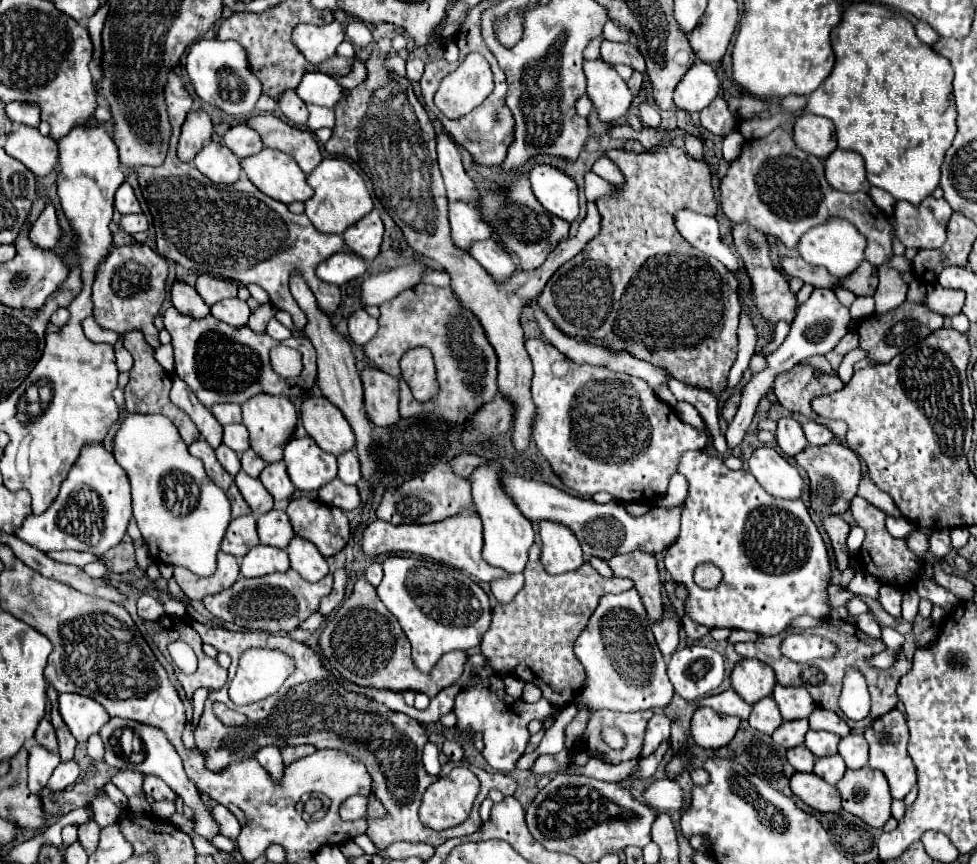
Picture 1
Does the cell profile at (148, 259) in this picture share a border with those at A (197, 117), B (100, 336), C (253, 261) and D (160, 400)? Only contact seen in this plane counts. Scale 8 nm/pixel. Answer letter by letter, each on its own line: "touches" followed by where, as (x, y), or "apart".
A: apart
B: touches (104, 328)
C: touches (161, 255)
D: touches (143, 336)

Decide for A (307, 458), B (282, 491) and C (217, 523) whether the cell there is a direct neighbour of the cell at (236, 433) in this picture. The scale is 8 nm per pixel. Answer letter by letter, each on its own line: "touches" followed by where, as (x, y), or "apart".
A: apart
B: apart
C: apart

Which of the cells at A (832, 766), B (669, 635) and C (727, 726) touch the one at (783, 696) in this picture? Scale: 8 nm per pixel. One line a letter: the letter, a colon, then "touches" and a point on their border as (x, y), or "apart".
A: apart
B: apart
C: apart

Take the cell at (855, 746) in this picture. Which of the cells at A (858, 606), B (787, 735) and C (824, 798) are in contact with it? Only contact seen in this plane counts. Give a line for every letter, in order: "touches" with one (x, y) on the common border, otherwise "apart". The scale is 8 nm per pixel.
A: apart
B: apart
C: apart

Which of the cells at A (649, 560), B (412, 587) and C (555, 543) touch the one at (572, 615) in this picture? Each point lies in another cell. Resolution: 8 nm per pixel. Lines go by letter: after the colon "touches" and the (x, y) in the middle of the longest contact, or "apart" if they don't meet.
A: touches (626, 577)
B: touches (488, 628)
C: touches (556, 574)

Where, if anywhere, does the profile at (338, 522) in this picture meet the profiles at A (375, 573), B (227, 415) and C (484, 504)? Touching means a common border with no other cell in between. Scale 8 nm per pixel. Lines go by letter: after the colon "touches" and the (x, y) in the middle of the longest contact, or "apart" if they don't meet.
A: apart
B: apart
C: apart

